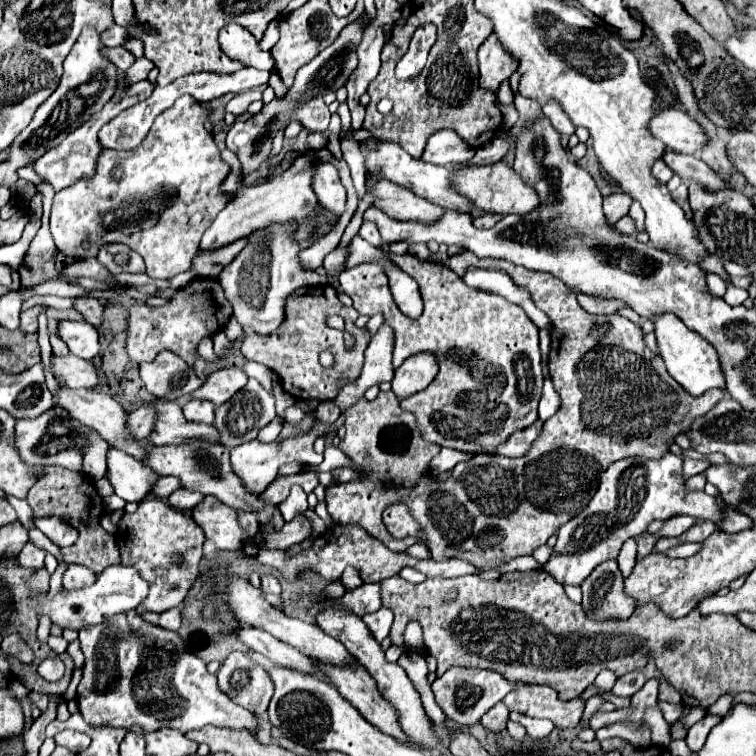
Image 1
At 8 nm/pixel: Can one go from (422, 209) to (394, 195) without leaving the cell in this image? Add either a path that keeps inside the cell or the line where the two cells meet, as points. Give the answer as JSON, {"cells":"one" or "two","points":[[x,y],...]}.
{"cells":"one","points":[[409,203]]}

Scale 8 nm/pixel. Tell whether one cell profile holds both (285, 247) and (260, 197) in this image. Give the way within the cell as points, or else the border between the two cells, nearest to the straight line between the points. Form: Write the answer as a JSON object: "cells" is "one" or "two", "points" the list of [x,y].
{"cells":"two","points":[[249,236],[254,231],[265,229],[266,227],[269,227],[273,224],[290,223]]}

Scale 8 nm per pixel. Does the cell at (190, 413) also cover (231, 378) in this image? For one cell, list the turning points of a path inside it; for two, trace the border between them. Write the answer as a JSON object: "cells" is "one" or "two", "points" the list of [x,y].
{"cells":"two","points":[[190,397],[211,401],[215,405],[215,407]]}

